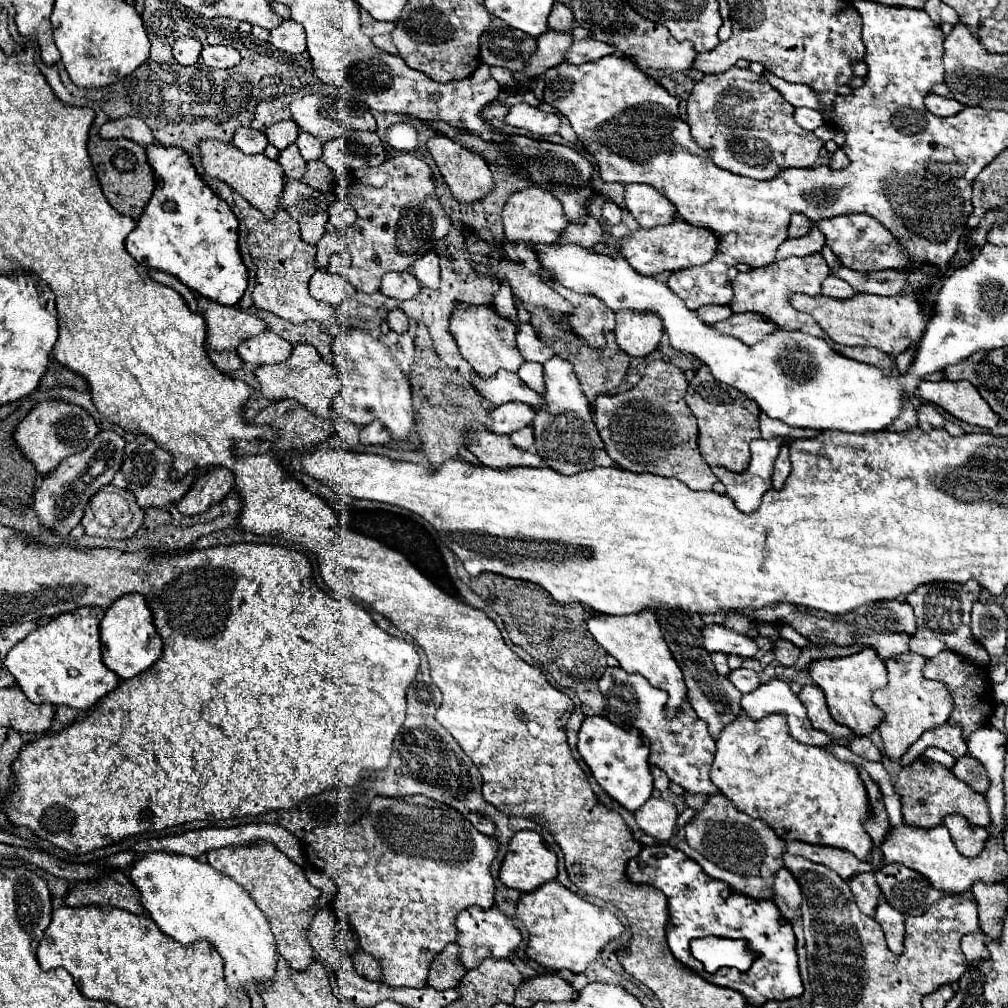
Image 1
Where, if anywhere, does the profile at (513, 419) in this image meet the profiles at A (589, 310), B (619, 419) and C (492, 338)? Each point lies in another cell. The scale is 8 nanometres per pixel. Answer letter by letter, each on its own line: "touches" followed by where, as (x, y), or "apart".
A: apart
B: apart
C: apart

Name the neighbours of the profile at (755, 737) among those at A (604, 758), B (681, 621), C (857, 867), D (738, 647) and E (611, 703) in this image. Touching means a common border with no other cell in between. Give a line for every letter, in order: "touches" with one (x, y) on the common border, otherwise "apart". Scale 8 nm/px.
A: apart
B: touches (728, 724)
C: touches (829, 846)
D: apart
E: touches (710, 767)

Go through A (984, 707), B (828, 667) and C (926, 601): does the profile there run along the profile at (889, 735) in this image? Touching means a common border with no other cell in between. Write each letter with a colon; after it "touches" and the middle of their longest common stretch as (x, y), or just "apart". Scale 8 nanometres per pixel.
A: touches (943, 684)
B: touches (875, 691)
C: touches (918, 653)

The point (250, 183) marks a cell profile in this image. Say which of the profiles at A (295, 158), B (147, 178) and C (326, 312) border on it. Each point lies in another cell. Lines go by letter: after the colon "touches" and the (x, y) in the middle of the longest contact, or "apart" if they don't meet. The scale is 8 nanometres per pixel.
A: touches (281, 166)
B: apart
C: touches (255, 206)

